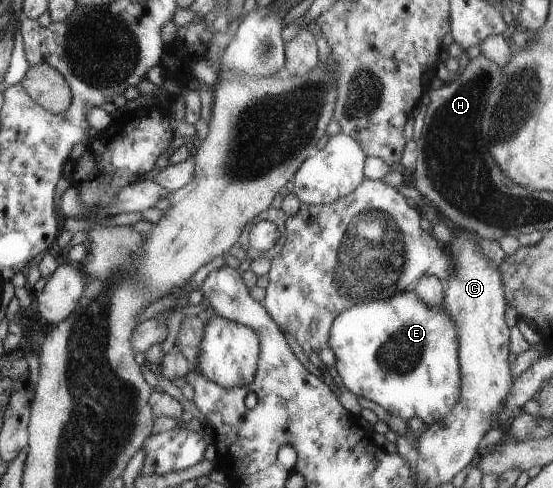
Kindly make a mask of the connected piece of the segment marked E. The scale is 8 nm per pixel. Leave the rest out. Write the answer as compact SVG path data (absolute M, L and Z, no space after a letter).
M415 290L397 293L389 299L377 299L369 303L357 303L337 315L332 324L328 347L335 356L335 369L344 387L356 396L365 397L384 407L387 413L410 420L420 417L427 426L447 417L463 389L463 373L460 371L460 336L453 315L444 305L429 305L419 299Z

